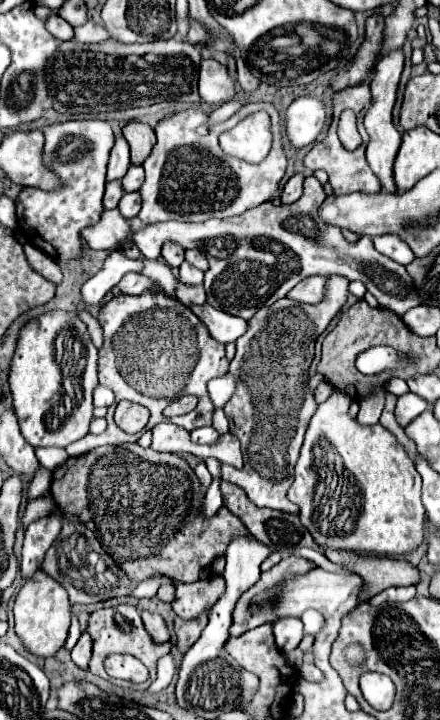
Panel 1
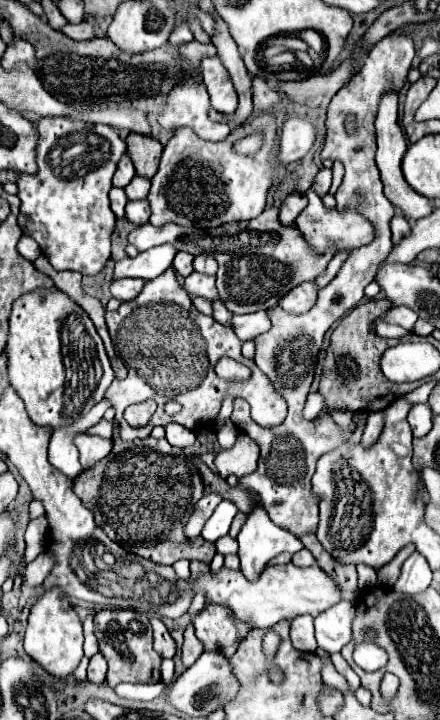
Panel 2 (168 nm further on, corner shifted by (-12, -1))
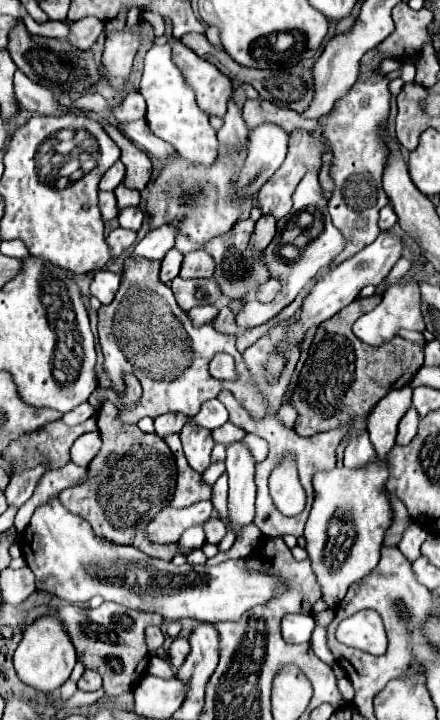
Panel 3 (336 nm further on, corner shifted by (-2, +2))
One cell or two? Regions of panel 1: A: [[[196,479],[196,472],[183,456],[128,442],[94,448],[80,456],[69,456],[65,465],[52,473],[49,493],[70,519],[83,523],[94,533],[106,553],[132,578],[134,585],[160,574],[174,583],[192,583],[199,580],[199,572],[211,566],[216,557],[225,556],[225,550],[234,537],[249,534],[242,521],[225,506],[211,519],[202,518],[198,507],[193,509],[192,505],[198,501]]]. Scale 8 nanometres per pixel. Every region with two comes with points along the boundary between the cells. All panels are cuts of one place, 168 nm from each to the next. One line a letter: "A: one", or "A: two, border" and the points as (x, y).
A: one

